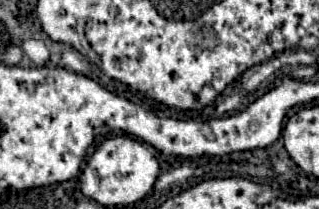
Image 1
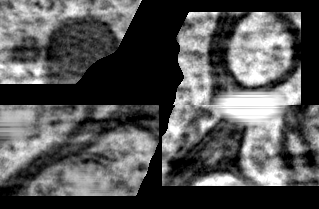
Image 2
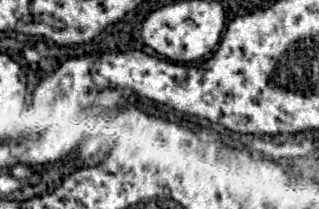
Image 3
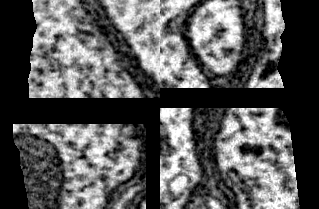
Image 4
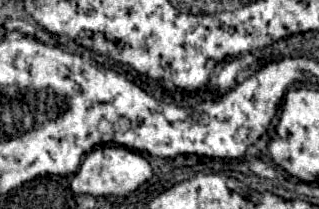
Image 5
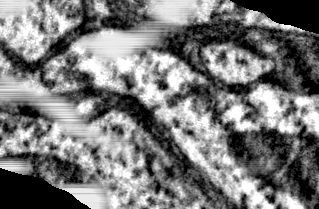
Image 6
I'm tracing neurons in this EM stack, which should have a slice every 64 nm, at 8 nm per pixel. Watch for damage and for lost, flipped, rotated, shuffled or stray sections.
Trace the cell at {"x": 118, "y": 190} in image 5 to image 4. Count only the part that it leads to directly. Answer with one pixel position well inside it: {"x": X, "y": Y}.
{"x": 216, "y": 29}

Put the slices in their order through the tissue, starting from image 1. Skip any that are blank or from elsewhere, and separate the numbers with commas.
1, 2, 3, 4, 5, 6

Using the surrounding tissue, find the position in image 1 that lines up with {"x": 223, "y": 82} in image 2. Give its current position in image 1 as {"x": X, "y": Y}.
{"x": 164, "y": 189}

